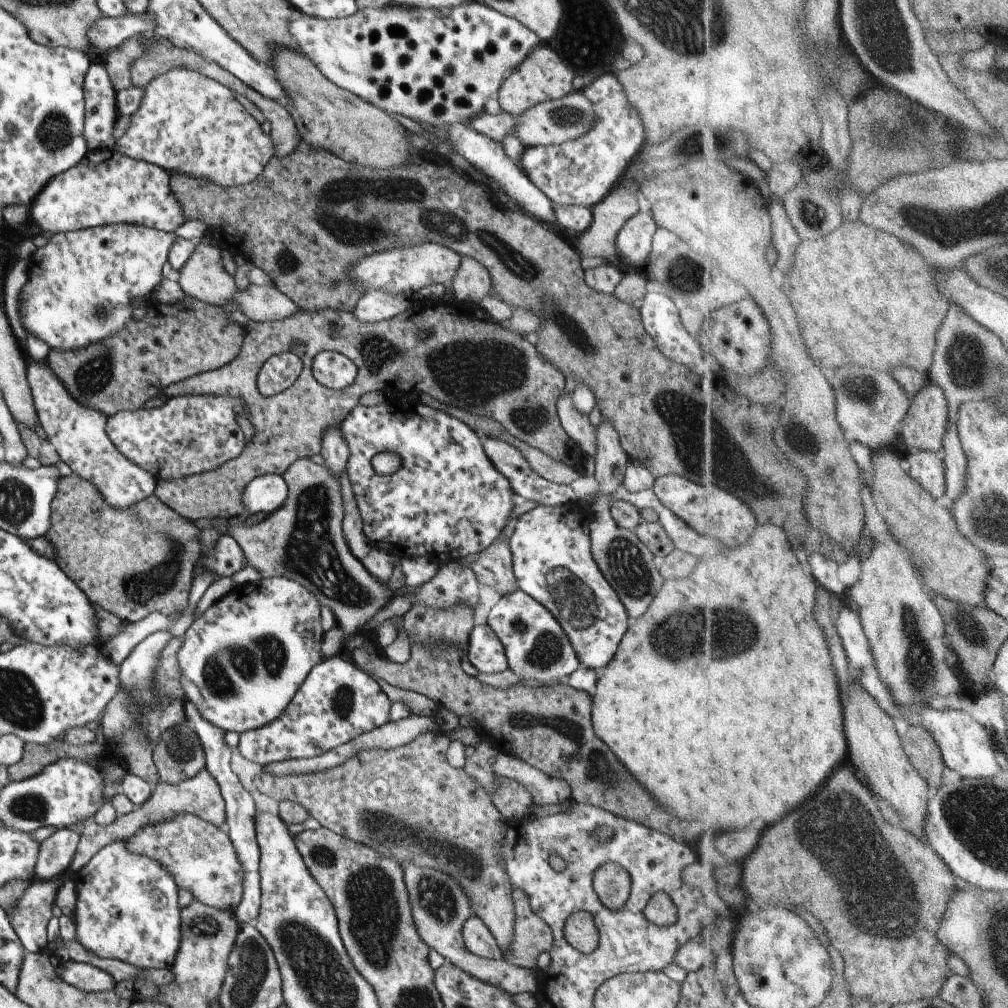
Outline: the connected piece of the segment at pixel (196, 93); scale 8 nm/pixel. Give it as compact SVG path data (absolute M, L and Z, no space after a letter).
M172 68L155 77L142 89L141 104L131 114L127 132L116 140L114 150L119 154L156 164L169 175L186 174L222 187L251 182L273 156L274 148L270 136L261 131L261 124L235 100L235 94L216 80L197 71Z

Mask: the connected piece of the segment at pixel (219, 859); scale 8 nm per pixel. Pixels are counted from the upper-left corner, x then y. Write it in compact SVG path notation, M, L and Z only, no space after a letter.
M179 813L162 821L147 823L139 827L130 837L126 838L124 846L127 851L158 863L174 880L177 890L190 891L195 901L216 909L228 909L231 912L239 904L242 895L242 866L237 851L224 828L216 827L197 815Z

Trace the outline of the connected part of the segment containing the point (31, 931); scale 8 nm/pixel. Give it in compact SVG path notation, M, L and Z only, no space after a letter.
M67 868L63 876L48 880L33 878L6 914L8 921L27 953L46 948L46 926L54 906L54 898L63 882L73 881L73 871Z

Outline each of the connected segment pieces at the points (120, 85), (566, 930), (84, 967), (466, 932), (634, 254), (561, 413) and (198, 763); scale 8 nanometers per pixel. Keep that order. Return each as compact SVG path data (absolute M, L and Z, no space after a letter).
M135 37L126 38L106 54L103 63L115 92L129 86L132 62L143 54L144 46Z
M583 911L572 912L565 919L562 933L567 944L583 954L589 954L598 943L593 919Z
M68 960L65 963L61 962L59 970L66 983L85 992L111 991L114 988L113 977L90 964Z
M475 915L467 917L461 928L461 940L465 948L476 954L477 957L499 961L502 958L501 950L495 939L480 918Z
M649 213L631 215L617 231L614 246L621 254L620 260L639 268L644 266L645 258L651 252L651 238L657 226Z
M563 391L556 398L556 413L567 436L578 444L582 452L593 458L596 453L596 428L586 414L578 412L571 403L571 395Z
M188 722L164 731L155 742L152 761L160 781L179 784L197 774L204 767L204 752L197 735Z

